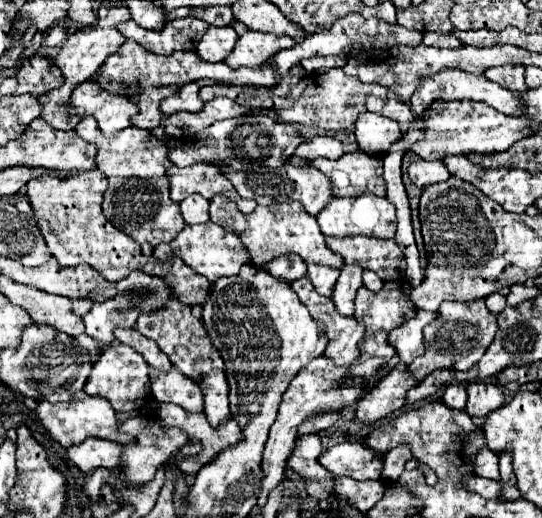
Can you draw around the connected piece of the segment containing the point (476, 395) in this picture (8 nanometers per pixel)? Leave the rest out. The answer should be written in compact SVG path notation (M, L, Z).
M471 382L467 386L467 408L465 412L475 418L485 418L489 412L501 408L505 404L505 394L497 384L485 384L485 382Z

